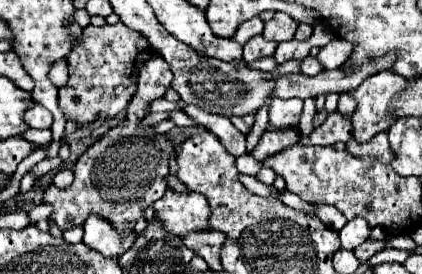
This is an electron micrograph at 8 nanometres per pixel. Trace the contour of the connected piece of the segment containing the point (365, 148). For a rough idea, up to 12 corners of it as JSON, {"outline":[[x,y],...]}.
{"outline":[[386,131],[374,135],[368,143],[350,139],[346,149],[354,157],[374,157],[390,163]]}

